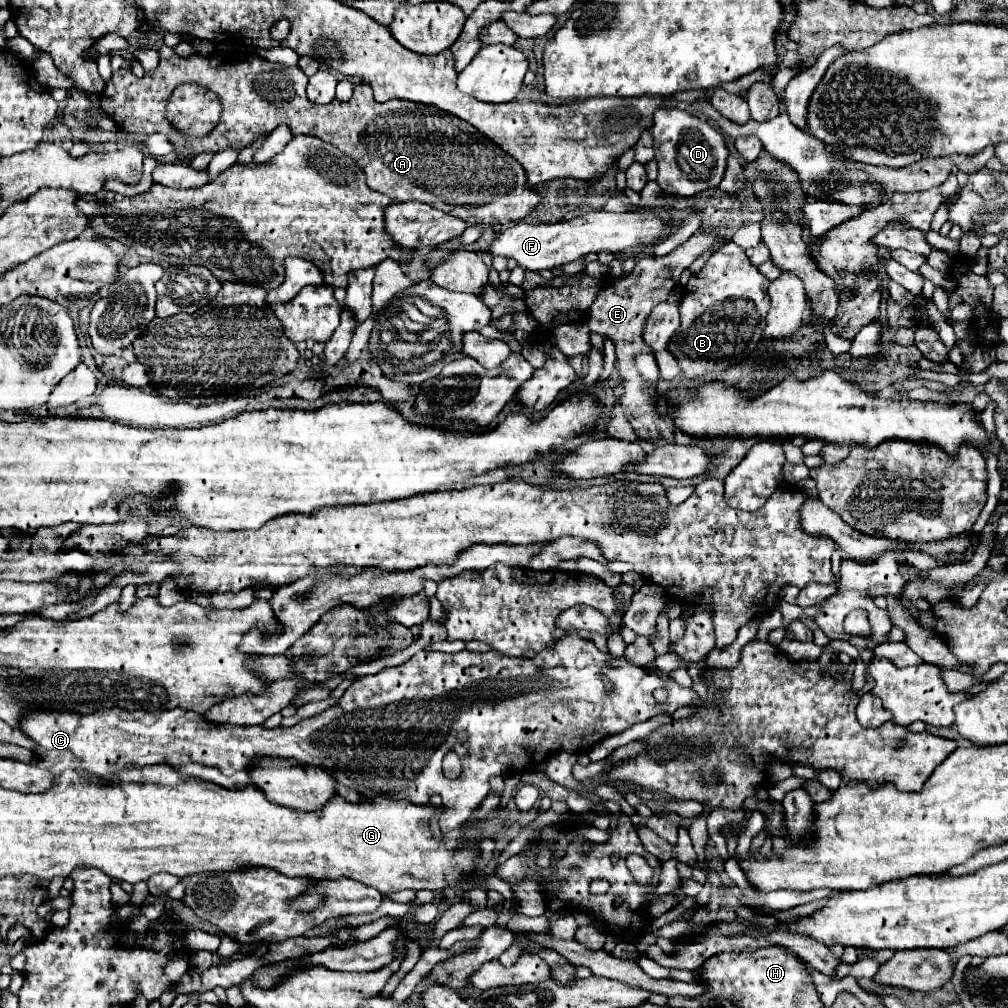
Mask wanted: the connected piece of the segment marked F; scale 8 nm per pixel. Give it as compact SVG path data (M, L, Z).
M637 210L637 212L587 212L575 220L557 222L557 224L515 224L501 232L487 248L491 256L503 256L507 260L515 260L515 264L523 270L553 270L557 266L569 264L589 252L601 252L609 250L613 254L623 252L625 248L631 248L635 244L655 244L659 242L667 232L673 228L665 226L651 210Z

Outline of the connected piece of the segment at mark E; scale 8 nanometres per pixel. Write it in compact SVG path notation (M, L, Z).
M697 232L687 242L677 246L673 252L661 258L641 258L635 266L635 270L627 276L621 276L619 282L613 282L607 286L599 298L593 302L587 324L589 330L595 334L601 334L603 338L613 340L615 354L617 354L617 368L619 368L619 382L623 386L623 394L619 398L619 404L623 406L627 418L633 424L633 430L637 434L649 434L649 436L663 436L667 438L673 434L673 426L667 424L659 414L659 404L663 402L663 396L657 392L657 380L661 378L655 354L653 350L643 342L641 330L643 322L647 320L649 312L667 300L669 292L679 284L679 274L691 266L693 260L697 260L701 254L709 252L713 244L717 242L715 232Z

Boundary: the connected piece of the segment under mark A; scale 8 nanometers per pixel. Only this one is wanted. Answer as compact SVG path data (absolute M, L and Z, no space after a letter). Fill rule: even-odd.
M163 46L163 54L159 58L159 66L151 72L145 72L143 78L137 78L129 68L119 68L109 78L103 94L101 94L101 106L103 110L115 120L117 128L129 134L165 134L171 144L179 146L175 148L175 154L179 160L187 162L195 158L201 152L221 152L227 148L243 150L251 146L259 136L271 134L277 126L285 124L293 136L305 134L305 136L319 136L323 142L329 142L337 146L343 154L353 158L357 166L367 176L367 186L375 192L383 192L395 202L409 202L419 200L425 204L431 204L437 210L443 210L447 214L455 214L463 218L467 224L507 224L515 220L523 220L531 214L533 208L539 206L539 194L529 188L527 176L523 166L511 158L507 152L503 152L495 142L489 144L489 138L483 136L477 128L467 124L465 120L451 116L439 108L417 104L409 100L389 100L385 104L377 104L373 100L373 92L367 84L357 84L353 98L349 102L331 102L327 106L315 106L305 96L305 82L307 76L299 66L287 68L281 64L271 64L265 58L259 56L245 56L237 58L235 54L241 52L215 52L211 58L199 58L199 54L191 54L187 58L175 54L173 48ZM181 82L195 82L201 86L207 86L209 90L219 94L221 106L223 106L223 118L219 126L207 136L207 138L183 138L167 120L165 120L165 104L171 94L171 88L179 86Z

